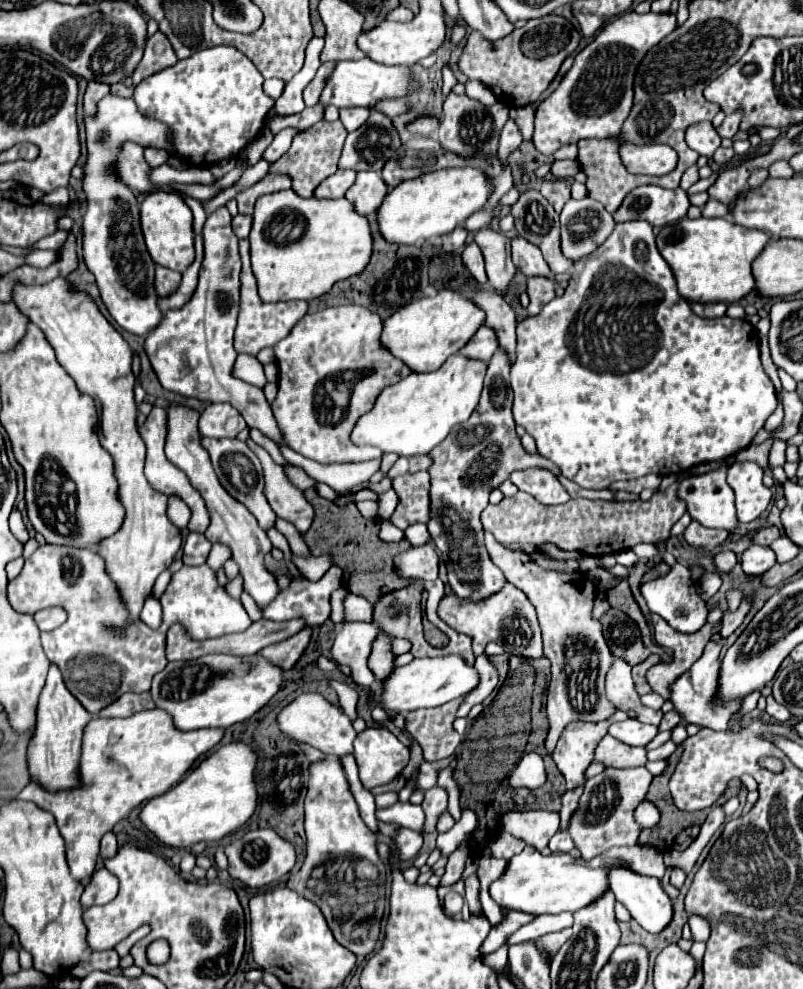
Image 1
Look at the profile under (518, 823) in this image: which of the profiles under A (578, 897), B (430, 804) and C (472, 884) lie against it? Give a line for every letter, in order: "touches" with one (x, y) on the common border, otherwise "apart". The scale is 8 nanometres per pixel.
A: touches (534, 847)
B: apart
C: apart

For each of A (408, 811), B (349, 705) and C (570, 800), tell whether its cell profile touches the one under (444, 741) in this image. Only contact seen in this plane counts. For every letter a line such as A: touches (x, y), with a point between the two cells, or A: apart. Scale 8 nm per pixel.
A: apart
B: apart
C: apart

